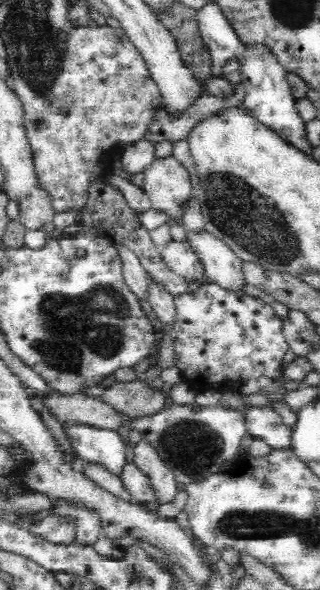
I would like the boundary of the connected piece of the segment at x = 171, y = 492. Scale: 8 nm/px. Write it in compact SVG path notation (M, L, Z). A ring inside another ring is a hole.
M143 440L133 446L133 463L146 475L150 483L151 500L162 504L172 504L178 494L178 484L175 476L150 445Z

